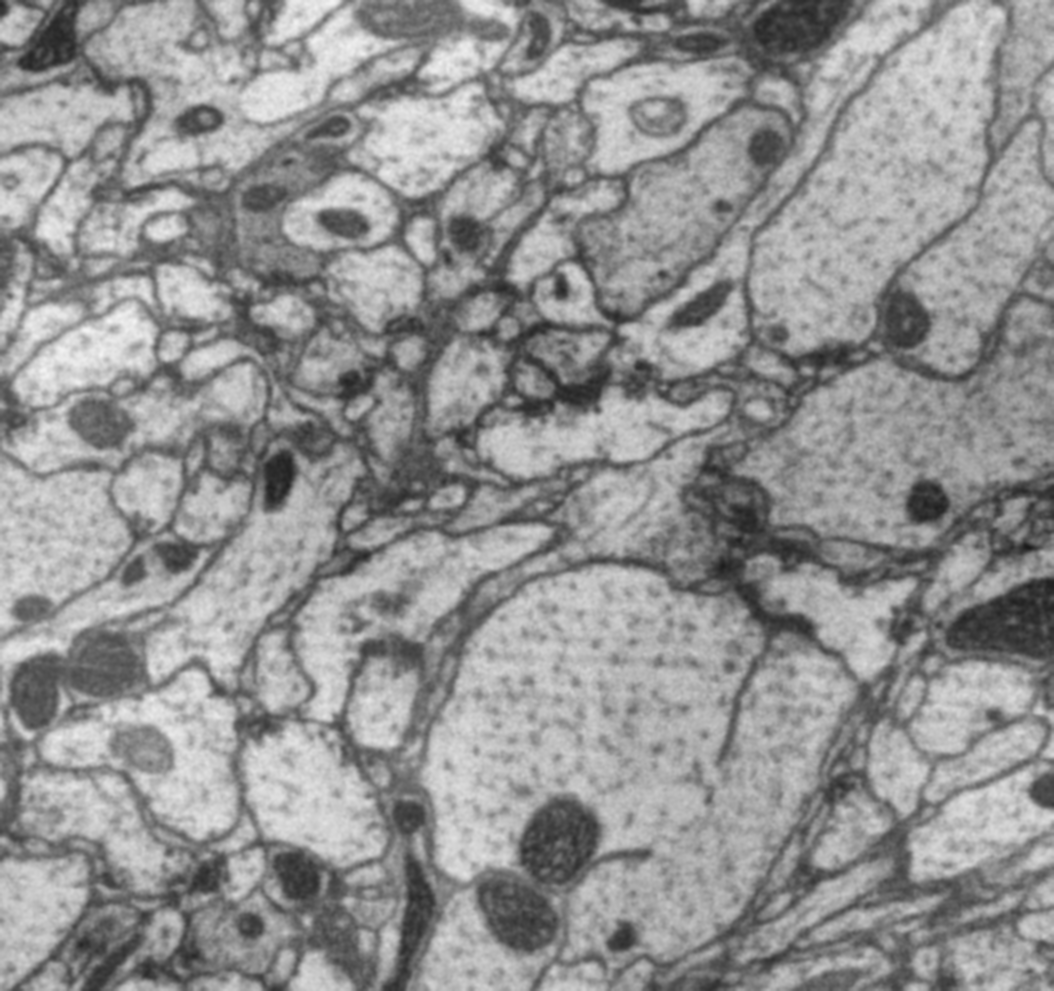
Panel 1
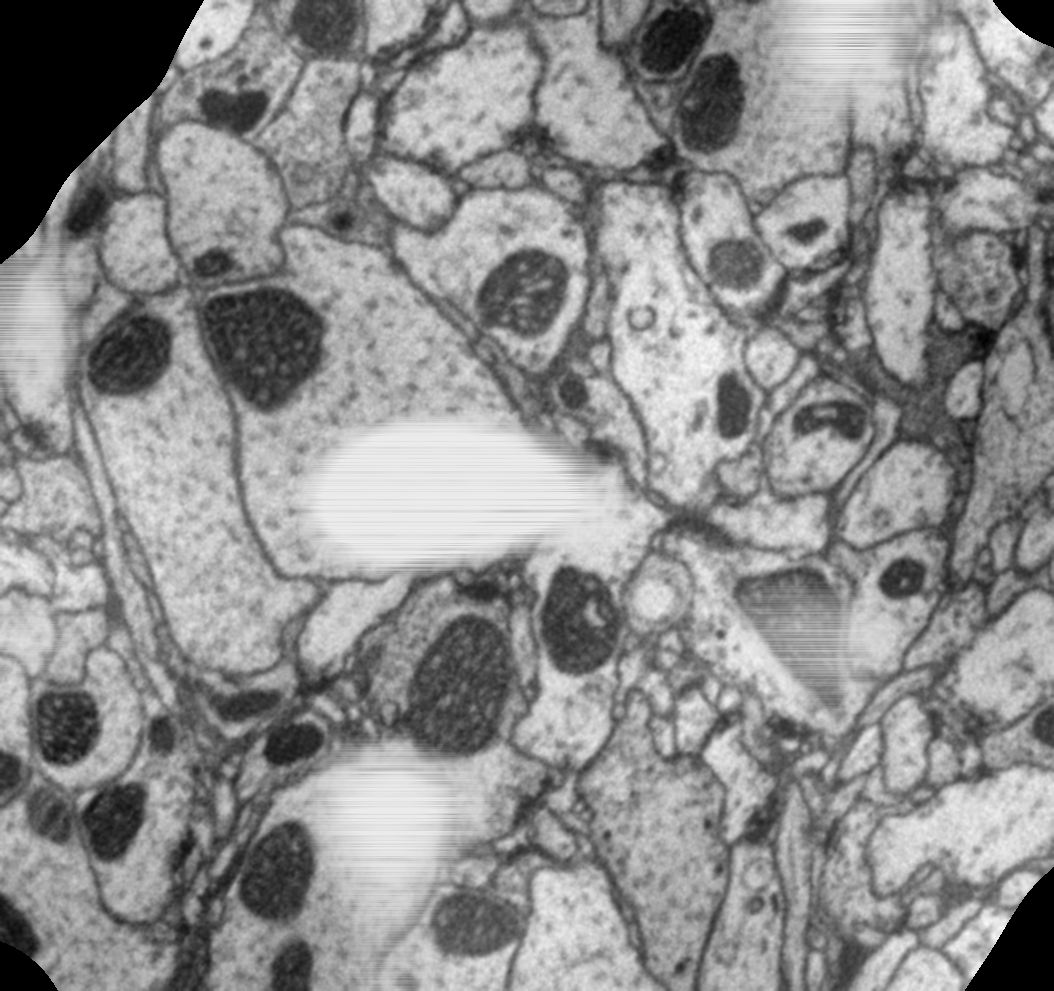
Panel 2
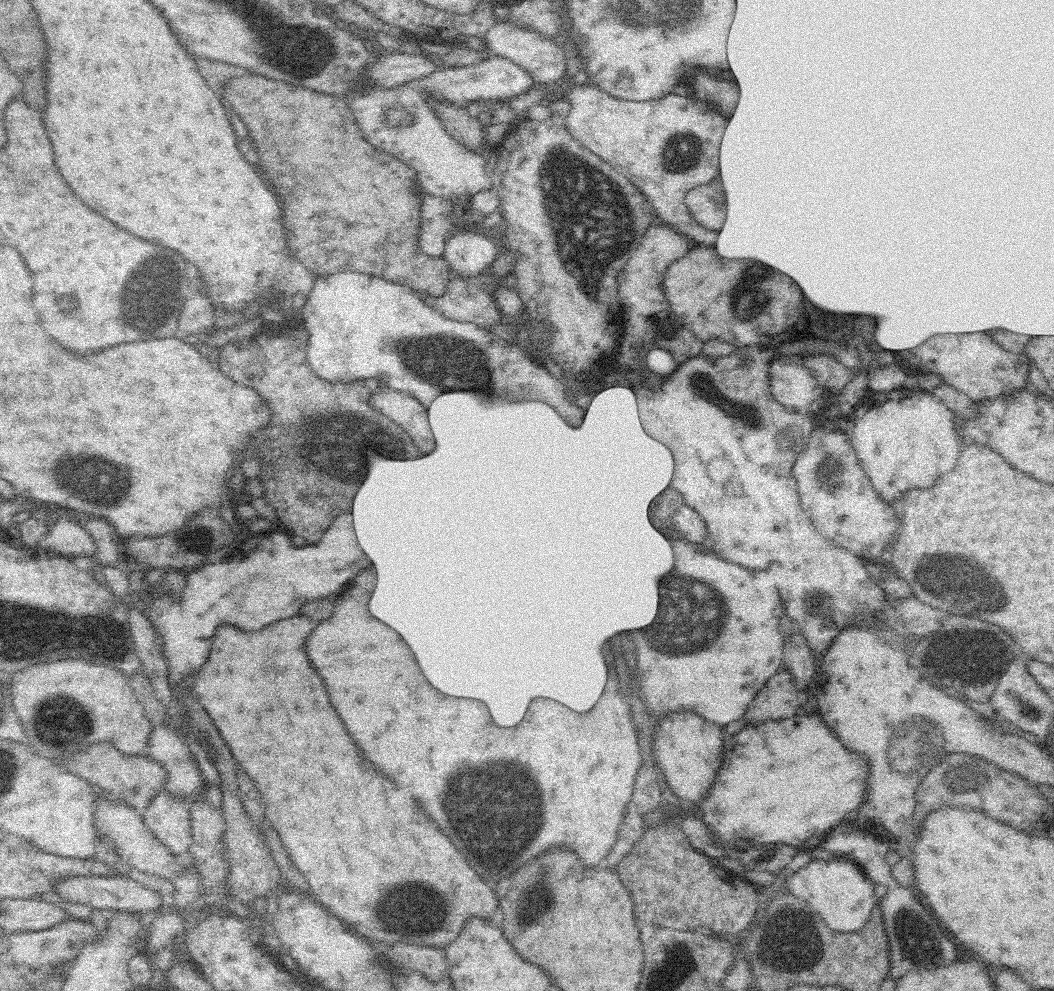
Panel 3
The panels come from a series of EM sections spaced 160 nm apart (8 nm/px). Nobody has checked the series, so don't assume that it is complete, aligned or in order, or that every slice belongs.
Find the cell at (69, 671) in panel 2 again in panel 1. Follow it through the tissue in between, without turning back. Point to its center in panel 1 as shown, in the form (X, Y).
(995, 752)

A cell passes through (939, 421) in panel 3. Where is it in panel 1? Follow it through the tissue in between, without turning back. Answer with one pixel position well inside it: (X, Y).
(145, 492)

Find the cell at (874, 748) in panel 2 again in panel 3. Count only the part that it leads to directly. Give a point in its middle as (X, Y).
(399, 121)

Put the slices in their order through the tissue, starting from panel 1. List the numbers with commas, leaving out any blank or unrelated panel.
1, 3, 2

